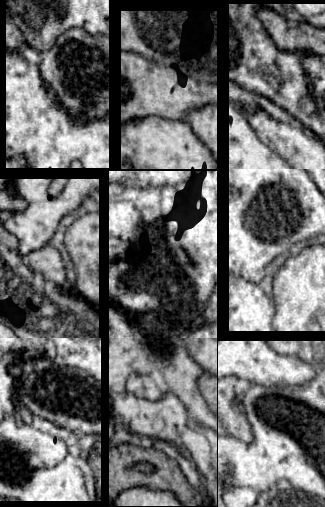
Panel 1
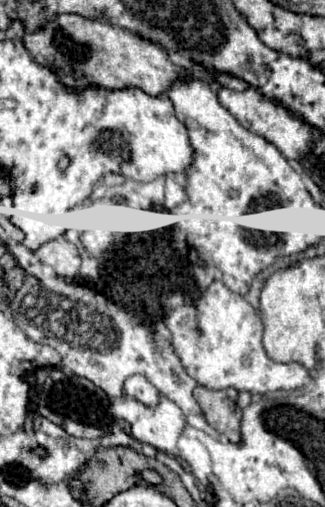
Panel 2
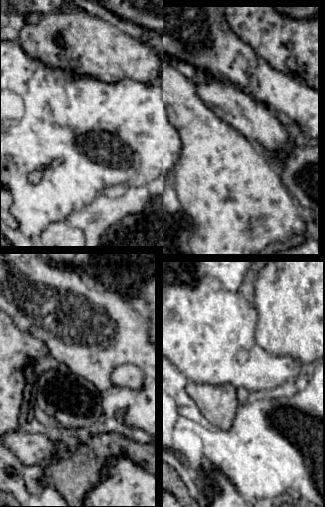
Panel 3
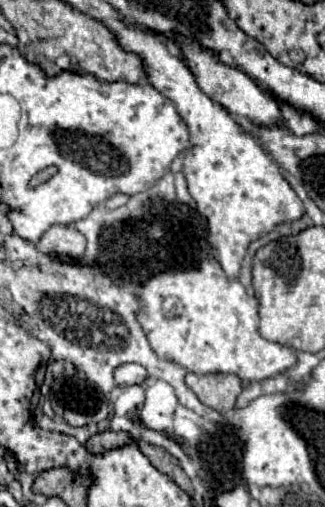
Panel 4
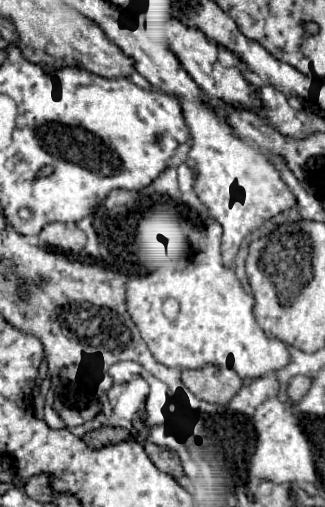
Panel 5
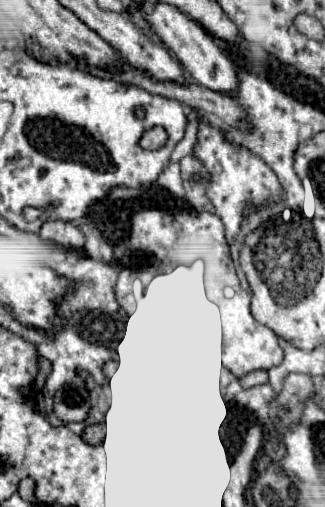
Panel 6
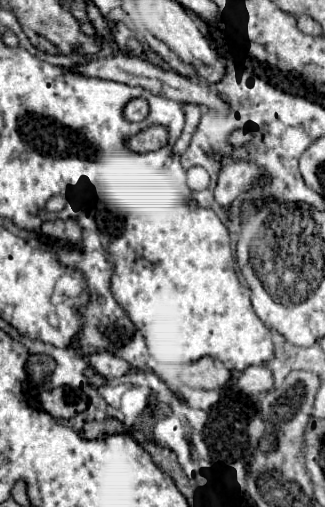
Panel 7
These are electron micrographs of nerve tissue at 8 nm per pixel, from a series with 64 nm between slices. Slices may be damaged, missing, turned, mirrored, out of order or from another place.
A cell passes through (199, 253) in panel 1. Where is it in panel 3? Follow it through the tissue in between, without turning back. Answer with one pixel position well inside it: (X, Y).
(238, 203)

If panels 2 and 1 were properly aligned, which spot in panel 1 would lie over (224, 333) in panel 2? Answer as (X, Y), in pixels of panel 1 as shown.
(235, 314)

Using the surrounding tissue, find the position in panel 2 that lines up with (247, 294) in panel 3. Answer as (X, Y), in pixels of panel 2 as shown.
(250, 296)

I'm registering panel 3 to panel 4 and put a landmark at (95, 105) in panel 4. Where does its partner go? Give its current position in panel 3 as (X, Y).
(95, 97)

